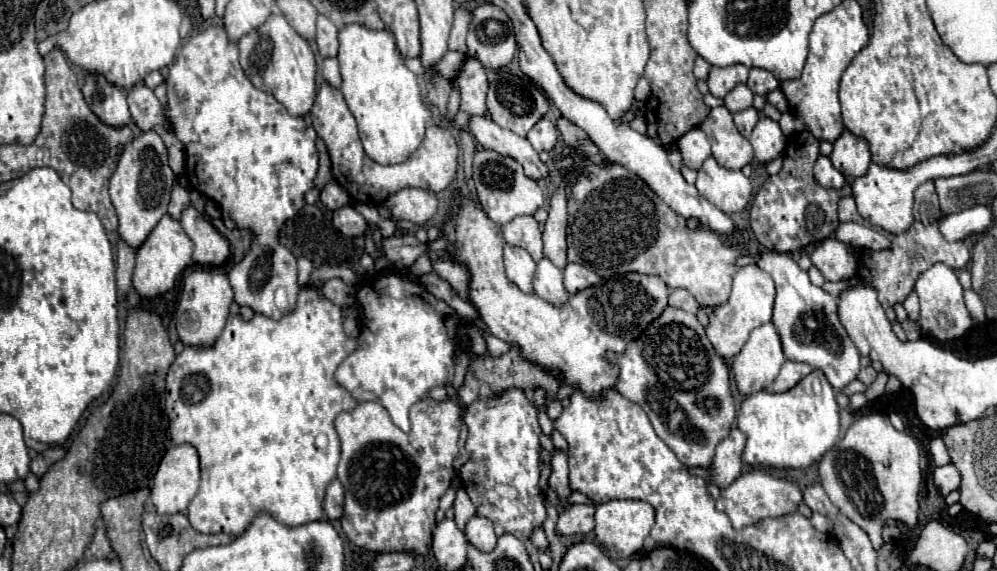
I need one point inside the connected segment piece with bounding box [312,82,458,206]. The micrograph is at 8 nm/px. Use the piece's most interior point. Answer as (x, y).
(433, 166)

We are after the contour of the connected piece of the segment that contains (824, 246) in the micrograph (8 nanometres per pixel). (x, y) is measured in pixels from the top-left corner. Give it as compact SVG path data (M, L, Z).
M826 238L814 252L812 264L822 272L830 282L840 282L856 274L858 254L848 252L848 244L838 242L836 238Z

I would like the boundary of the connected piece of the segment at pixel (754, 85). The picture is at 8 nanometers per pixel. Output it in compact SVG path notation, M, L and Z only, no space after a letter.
M752 68L746 84L754 94L760 94L760 96L766 96L780 86L780 82L774 78L774 74L770 74L768 70L762 70L762 68Z

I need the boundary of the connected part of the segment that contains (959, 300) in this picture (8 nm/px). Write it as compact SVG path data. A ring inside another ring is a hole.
M942 262L934 264L932 268L928 268L926 272L922 272L918 276L914 290L916 290L918 298L920 298L918 324L920 324L922 336L934 338L938 342L950 342L950 340L962 338L974 326L974 320L968 314L964 298L962 298L962 286L958 282L956 272L950 266L946 266Z

